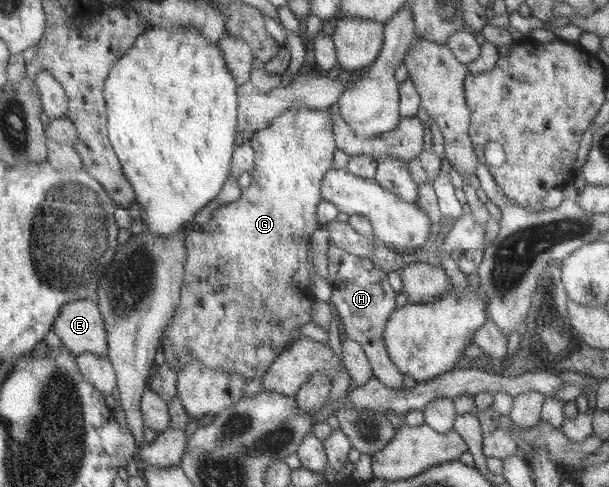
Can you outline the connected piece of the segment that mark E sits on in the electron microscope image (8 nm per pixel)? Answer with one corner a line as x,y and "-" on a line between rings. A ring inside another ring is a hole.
83,298
66,304
55,319
53,329
65,348
75,356
91,353
108,357
107,331
97,298

